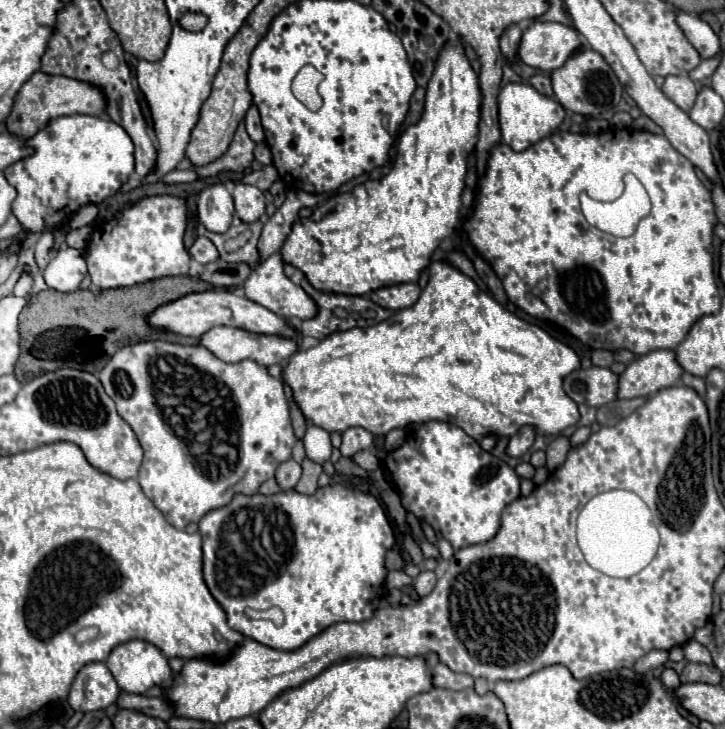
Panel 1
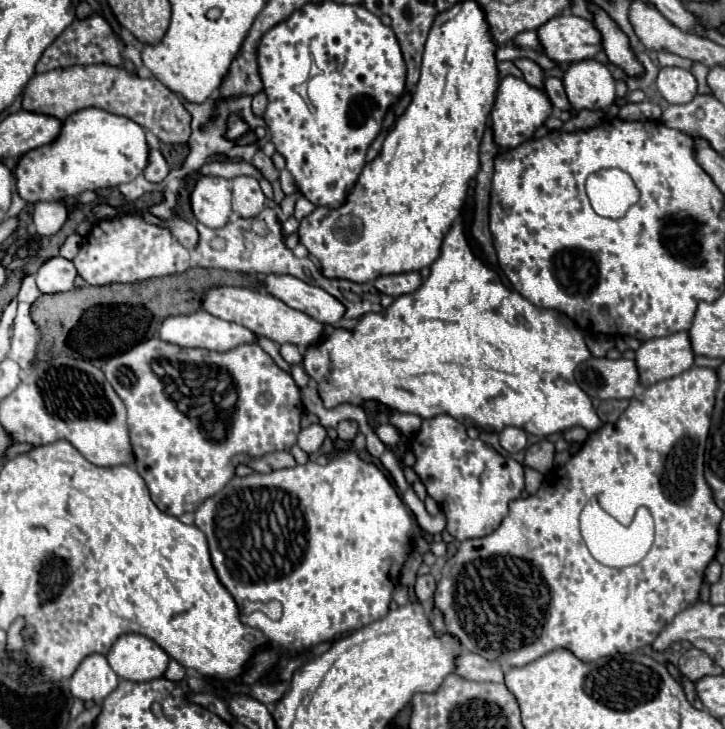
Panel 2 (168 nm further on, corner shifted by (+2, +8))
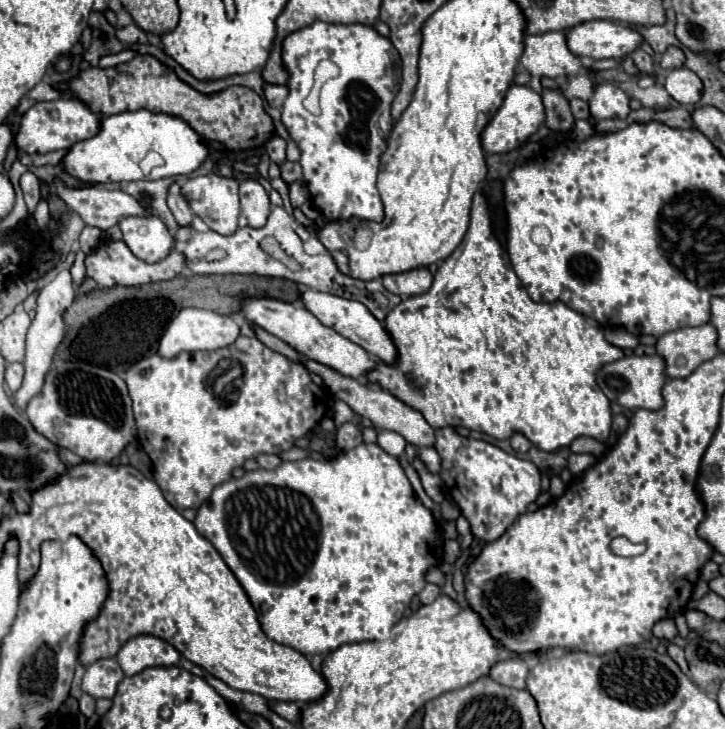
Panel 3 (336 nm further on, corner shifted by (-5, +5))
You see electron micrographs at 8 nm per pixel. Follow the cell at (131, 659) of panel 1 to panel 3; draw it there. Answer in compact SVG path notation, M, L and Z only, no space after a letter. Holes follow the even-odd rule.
M135 636L117 654L117 662L127 676L139 674L149 666L175 666L181 654L157 636Z

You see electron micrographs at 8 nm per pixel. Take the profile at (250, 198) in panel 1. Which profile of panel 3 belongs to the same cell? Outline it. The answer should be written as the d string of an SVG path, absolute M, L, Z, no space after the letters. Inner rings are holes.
M247 178L239 181L241 214L247 218L251 228L261 228L267 222L271 212L269 194L256 179Z

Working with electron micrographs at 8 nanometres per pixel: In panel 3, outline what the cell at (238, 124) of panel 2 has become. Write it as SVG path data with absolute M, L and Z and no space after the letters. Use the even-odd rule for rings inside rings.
M135 56L131 62L115 68L87 68L83 70L77 78L55 84L61 90L71 88L71 92L89 104L89 108L97 114L111 116L111 114L121 114L129 110L153 110L153 112L167 112L167 114L177 114L179 118L185 118L193 130L197 130L203 138L207 140L217 140L225 144L229 150L247 150L247 148L259 148L263 146L273 134L275 126L271 116L263 108L263 100L257 92L245 86L229 86L221 92L215 94L201 94L183 80L177 78L175 70L165 64L161 64L153 56Z

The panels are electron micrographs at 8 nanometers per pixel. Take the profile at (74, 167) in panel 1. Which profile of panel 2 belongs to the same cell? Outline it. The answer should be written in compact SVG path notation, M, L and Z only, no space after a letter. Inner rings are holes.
M90 107L70 113L62 121L60 135L38 149L20 157L14 167L16 191L26 203L62 201L84 191L112 189L128 183L142 173L148 159L148 143L144 129L128 117L112 115L108 111Z

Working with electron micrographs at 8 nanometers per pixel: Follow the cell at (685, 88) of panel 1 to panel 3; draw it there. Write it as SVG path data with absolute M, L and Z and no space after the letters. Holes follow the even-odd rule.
M675 68L667 74L665 90L679 102L679 104L697 104L701 98L703 84L699 76L687 68Z

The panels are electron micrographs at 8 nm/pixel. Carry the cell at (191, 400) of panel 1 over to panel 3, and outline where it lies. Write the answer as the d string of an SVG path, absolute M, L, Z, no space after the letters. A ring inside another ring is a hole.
M239 336L235 340L235 344L227 346L227 348L219 348L213 352L181 352L177 358L161 358L157 354L147 356L139 362L135 362L127 372L125 372L125 382L129 386L129 394L133 398L133 412L135 412L135 420L137 420L137 430L139 430L139 442L143 446L143 450L149 454L151 462L153 462L153 478L159 484L165 500L179 512L183 512L185 508L199 508L201 502L205 502L205 498L209 498L209 494L213 492L215 486L219 486L221 482L227 482L231 478L231 470L237 466L243 466L243 462L247 458L255 458L259 454L279 454L285 452L289 448L293 448L295 440L299 440L301 436L305 436L311 428L315 428L319 424L319 420L325 416L327 408L329 408L329 398L331 396L323 386L317 386L311 380L309 370L301 364L301 362L293 362L287 356L267 348L263 342L259 342L255 336Z

